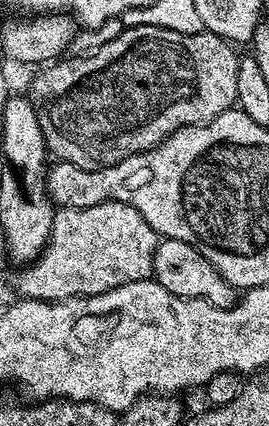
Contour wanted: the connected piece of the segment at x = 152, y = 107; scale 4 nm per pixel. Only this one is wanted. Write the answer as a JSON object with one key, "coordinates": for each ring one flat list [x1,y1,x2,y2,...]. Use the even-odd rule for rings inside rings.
{"coordinates":[[136,26,135,28,122,28,119,36,111,38,107,44,102,44,91,56,74,56,71,60,59,59,49,66,43,67,42,72,34,80,34,93,32,99,38,110,38,121,46,139,46,147,51,153,58,155,59,161,75,164,80,170,95,172,108,166,116,166,124,158,135,156,141,152,152,150,156,145,162,144,172,133,193,124,207,124,229,108,235,107,238,102,236,92,236,70,238,69,239,53,235,45,229,40,222,40,216,34,205,30,196,34,180,34,176,30,164,30,160,26]]}

